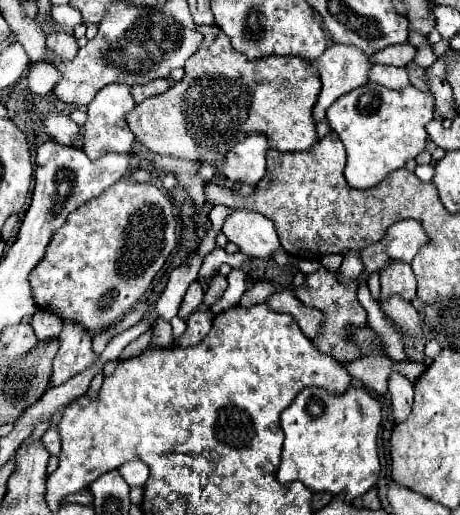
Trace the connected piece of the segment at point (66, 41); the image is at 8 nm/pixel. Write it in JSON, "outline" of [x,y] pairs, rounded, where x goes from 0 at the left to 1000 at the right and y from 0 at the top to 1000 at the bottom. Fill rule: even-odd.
{"outline":[[[120,60],[102,68],[102,95],[111,99],[115,115],[124,118],[150,118],[172,99],[167,76],[141,60]]]}

